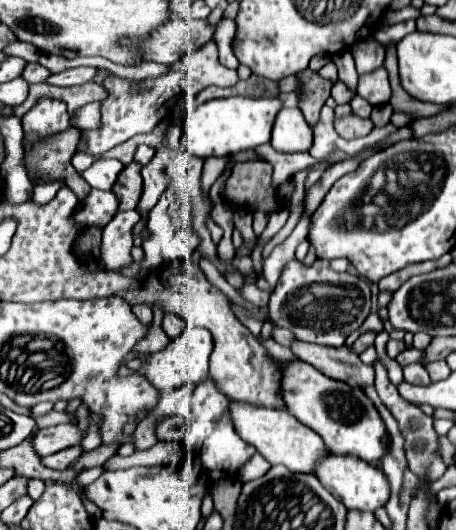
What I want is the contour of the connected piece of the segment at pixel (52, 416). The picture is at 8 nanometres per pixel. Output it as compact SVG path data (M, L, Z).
M49 412L49 414L45 414L43 418L35 418L37 420L37 424L39 424L39 428L43 428L43 426L55 426L55 424L61 424L61 422L71 422L71 418L65 414L65 412Z

